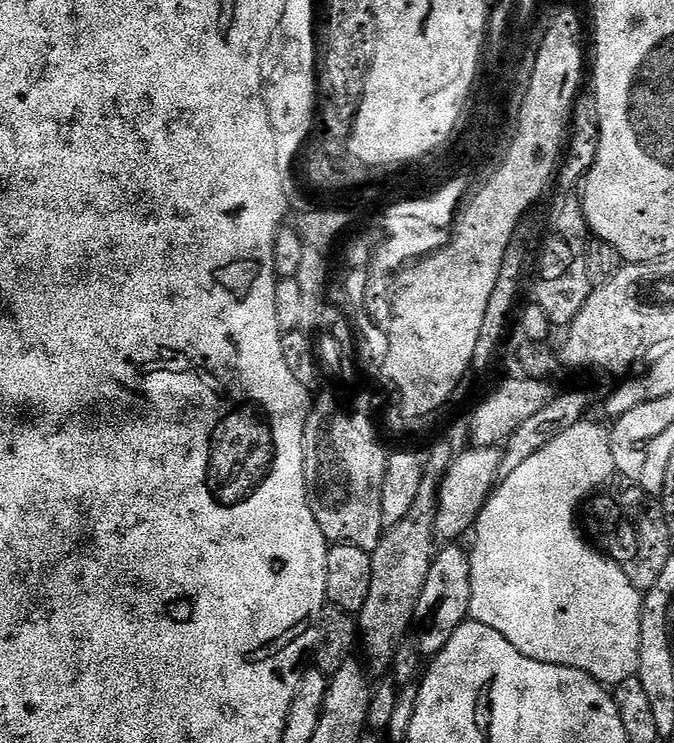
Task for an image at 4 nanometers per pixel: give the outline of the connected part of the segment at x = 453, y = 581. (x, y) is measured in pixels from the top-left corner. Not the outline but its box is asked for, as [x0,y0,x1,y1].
[411,542,472,658]

